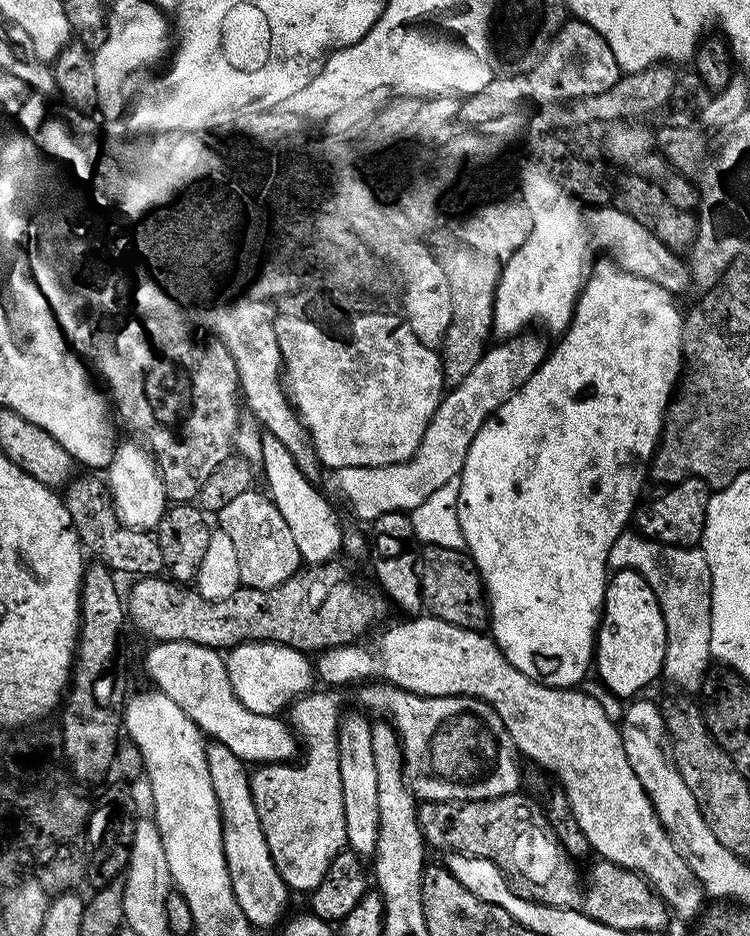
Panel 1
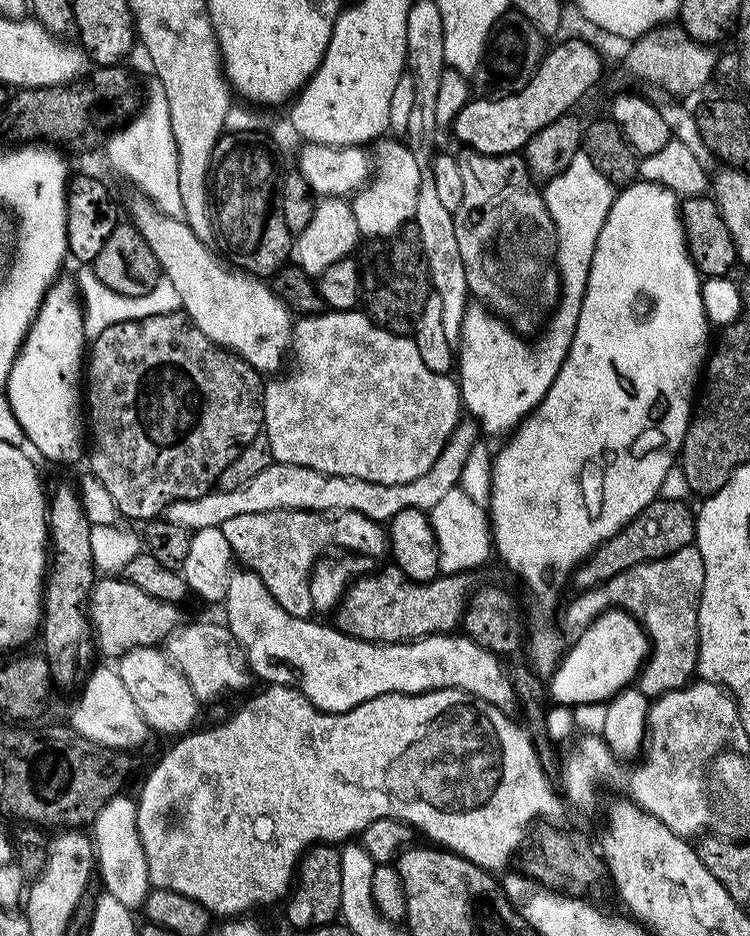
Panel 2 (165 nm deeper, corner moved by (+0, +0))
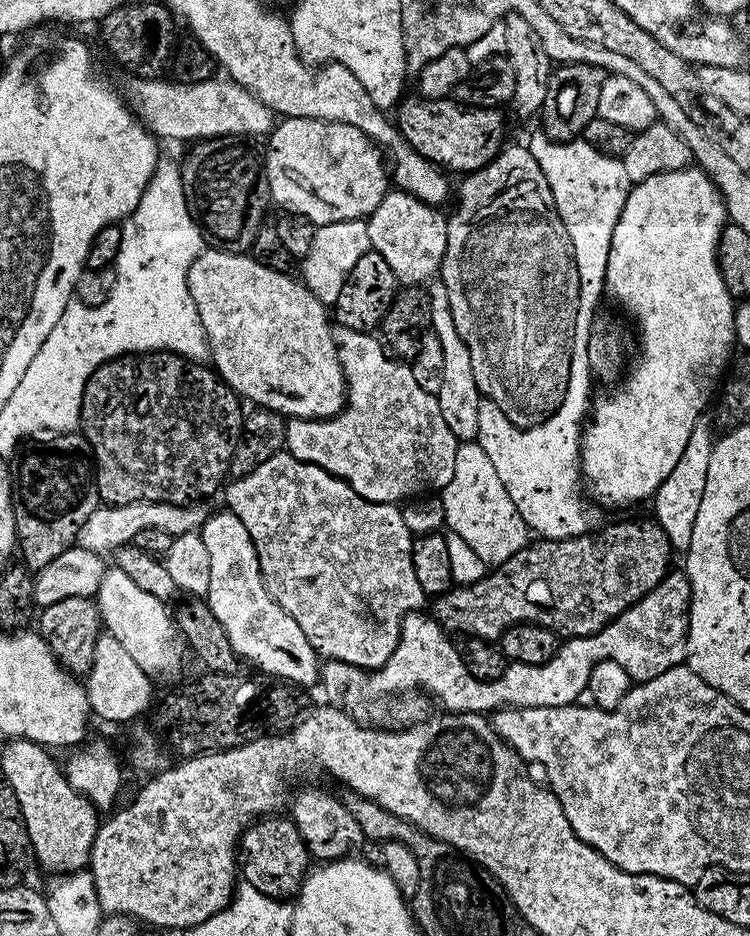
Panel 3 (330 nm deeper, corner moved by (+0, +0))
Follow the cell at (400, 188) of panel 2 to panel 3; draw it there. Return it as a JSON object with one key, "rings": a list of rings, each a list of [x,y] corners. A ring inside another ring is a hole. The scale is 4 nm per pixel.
{"rings":[[[389,190],[371,216],[367,217],[371,251],[386,258],[401,285],[424,286],[439,273],[448,229],[448,216],[440,211],[439,207],[422,202],[408,192]]]}

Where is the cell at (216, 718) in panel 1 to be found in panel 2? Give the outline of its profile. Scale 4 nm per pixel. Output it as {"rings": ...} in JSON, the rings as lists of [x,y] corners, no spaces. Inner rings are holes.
{"rings":[[[159,647],[130,650],[125,656],[119,657],[118,671],[126,690],[130,690],[130,698],[134,698],[134,706],[138,706],[142,718],[153,733],[184,734],[195,725],[192,723],[195,722],[201,705],[179,668],[169,661]]]}

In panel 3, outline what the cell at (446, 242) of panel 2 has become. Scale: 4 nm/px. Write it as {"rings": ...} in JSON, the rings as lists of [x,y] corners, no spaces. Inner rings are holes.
{"rings":[[[442,282],[433,283],[428,297],[432,315],[430,331],[436,335],[438,342],[442,342],[444,365],[442,366],[442,390],[438,393],[442,418],[446,418],[446,426],[450,426],[457,441],[472,442],[476,440],[478,406],[482,397],[474,382],[474,370],[470,366],[470,350],[466,350],[466,344],[462,342],[462,338],[458,338],[458,329],[454,326],[454,314],[450,314],[450,298],[446,294],[446,286]]]}

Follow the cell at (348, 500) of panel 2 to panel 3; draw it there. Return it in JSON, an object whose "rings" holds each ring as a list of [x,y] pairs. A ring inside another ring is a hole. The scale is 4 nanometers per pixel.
{"rings":[[[136,502],[101,506],[96,508],[83,523],[82,530],[77,536],[77,545],[91,552],[107,554],[108,551],[111,553],[135,541],[140,530],[161,530],[175,538],[199,530],[210,515],[208,506],[204,502],[193,502],[187,505]]]}

